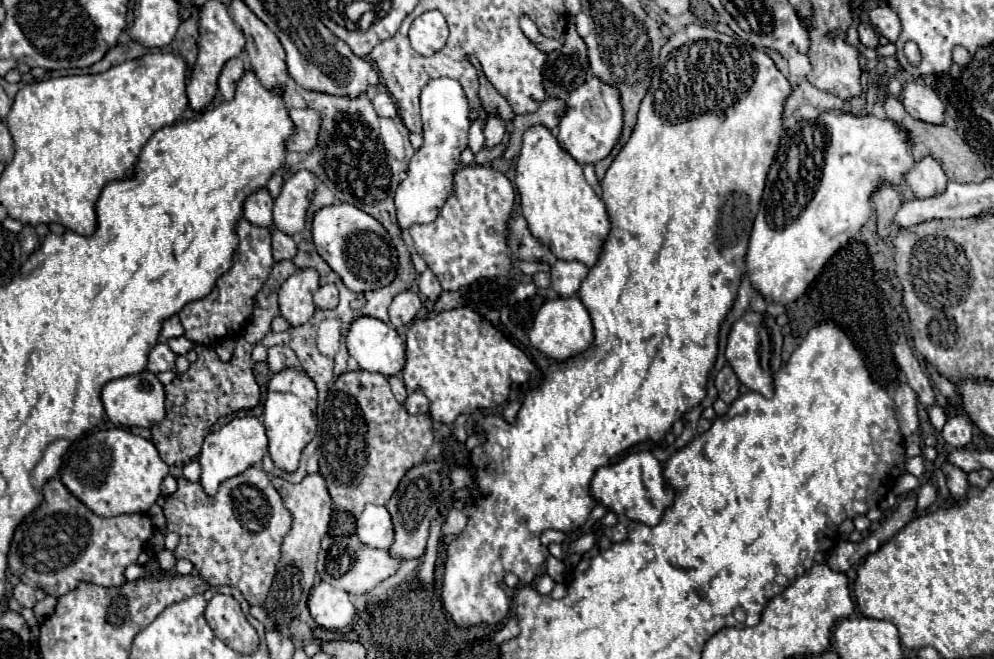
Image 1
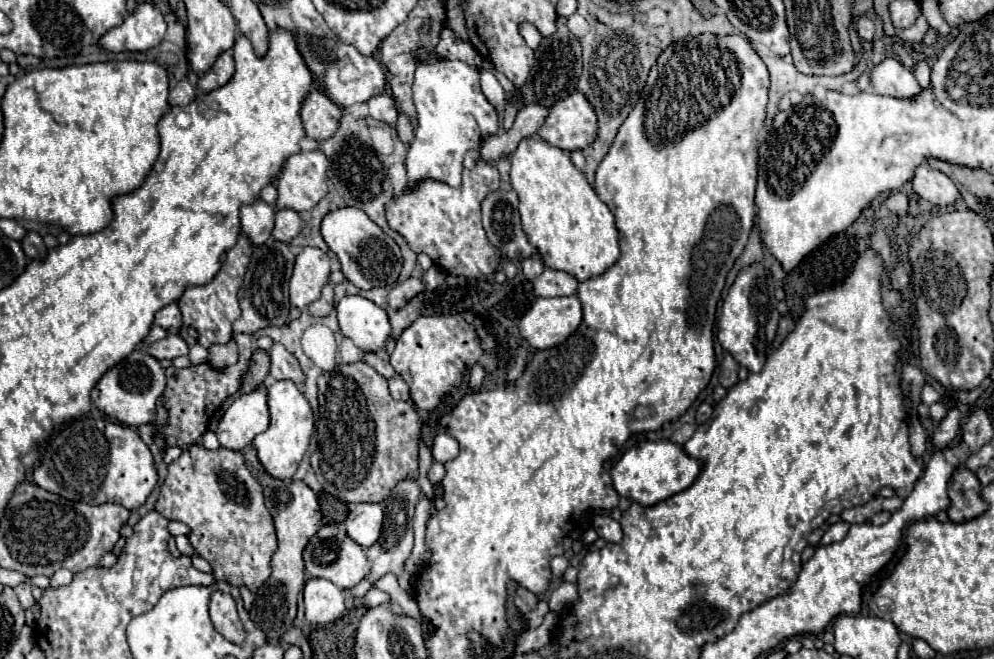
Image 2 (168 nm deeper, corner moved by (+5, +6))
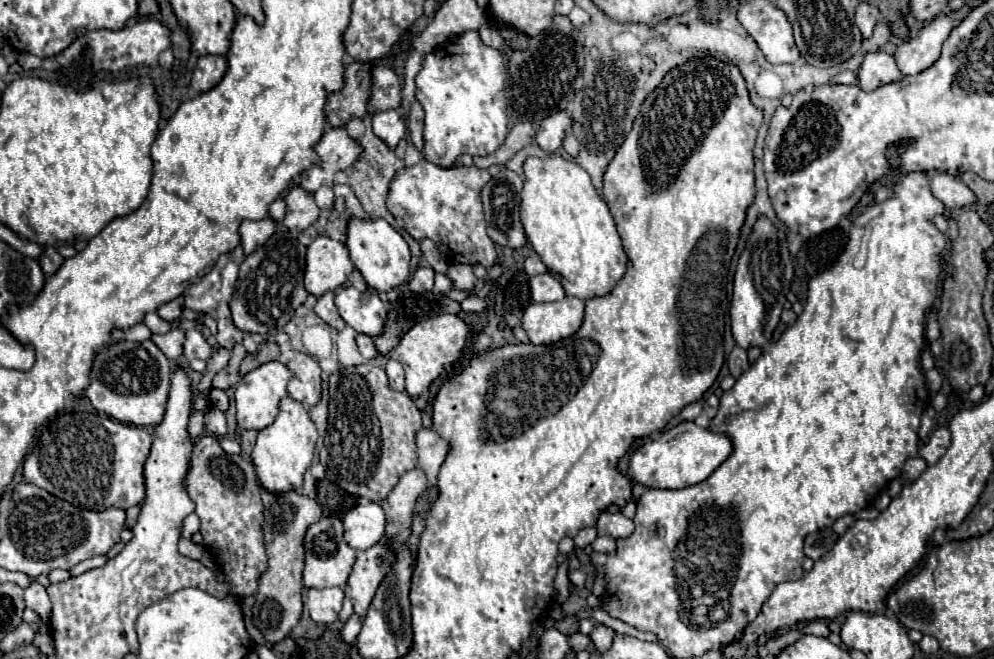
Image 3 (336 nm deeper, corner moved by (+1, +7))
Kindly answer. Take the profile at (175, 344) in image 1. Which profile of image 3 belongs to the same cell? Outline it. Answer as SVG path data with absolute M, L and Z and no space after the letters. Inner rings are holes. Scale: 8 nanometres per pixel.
M135 324L135 326L131 326L131 328L127 328L127 330L119 330L119 328L115 328L115 330L111 330L111 340L133 340L133 342L143 342L143 340L149 340L151 338L151 332L149 332L149 328L145 326L145 324Z

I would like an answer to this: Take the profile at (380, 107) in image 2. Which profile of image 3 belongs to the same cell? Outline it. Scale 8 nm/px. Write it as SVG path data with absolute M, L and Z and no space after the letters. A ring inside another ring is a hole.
M399 110L377 112L373 114L373 132L379 136L391 150L397 148L401 140L407 138L407 124Z

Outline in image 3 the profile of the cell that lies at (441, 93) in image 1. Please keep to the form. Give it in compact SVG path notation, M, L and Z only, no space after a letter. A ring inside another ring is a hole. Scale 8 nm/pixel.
M477 30L451 36L441 48L429 52L423 68L415 76L417 100L425 110L425 150L423 156L439 166L453 166L457 156L487 156L503 144L507 136L505 78L509 58L483 44Z

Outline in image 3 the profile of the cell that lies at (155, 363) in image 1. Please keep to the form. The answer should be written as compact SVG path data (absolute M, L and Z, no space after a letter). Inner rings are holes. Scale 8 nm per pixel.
M189 330L183 342L183 356L187 360L199 358L199 360L209 360L213 356L213 348L209 346L209 342L203 338L201 332L197 330Z

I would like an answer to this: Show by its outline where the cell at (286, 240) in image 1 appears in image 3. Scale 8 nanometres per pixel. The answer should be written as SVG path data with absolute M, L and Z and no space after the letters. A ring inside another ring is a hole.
M293 186L291 192L285 196L287 202L287 214L283 224L289 230L305 230L319 218L319 206L315 204L315 198L311 192L303 190L301 186Z

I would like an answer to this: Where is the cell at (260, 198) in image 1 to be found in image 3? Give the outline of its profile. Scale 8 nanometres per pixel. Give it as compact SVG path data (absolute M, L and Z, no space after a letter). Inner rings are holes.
M271 218L263 220L245 220L239 226L239 236L241 236L241 246L245 256L255 252L255 248L263 246L265 240L275 232L275 222Z

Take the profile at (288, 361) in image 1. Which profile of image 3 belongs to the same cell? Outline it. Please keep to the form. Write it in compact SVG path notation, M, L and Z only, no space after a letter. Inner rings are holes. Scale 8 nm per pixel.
M297 352L287 366L295 372L289 384L289 396L301 402L305 408L315 406L321 400L321 366L309 354Z

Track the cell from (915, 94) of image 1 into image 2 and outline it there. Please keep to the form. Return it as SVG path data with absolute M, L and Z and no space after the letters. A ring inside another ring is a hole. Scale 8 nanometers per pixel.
M887 57L885 61L873 67L871 83L877 93L889 95L895 99L917 99L923 91L915 75L893 57Z

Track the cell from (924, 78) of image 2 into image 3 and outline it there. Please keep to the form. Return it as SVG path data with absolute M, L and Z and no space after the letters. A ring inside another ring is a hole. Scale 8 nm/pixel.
M969 6L959 10L949 10L939 14L933 22L923 26L915 38L899 44L895 48L895 62L903 76L919 74L929 68L941 54L941 44L947 40L949 32L971 12Z

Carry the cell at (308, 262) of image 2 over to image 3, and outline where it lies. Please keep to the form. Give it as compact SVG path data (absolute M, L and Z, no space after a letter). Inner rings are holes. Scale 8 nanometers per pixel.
M319 236L307 248L305 288L315 296L323 296L343 286L353 270L347 246L329 236Z

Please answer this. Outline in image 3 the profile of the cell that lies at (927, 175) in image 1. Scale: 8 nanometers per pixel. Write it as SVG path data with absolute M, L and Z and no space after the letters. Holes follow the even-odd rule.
M949 174L931 176L931 190L933 190L933 196L939 198L949 210L969 206L977 200L975 194L959 178Z

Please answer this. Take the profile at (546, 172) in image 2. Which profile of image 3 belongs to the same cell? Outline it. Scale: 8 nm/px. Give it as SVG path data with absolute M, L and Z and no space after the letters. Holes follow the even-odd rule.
M547 156L547 158L527 158L525 166L525 186L521 190L521 224L525 236L537 256L543 260L549 272L557 274L563 280L567 296L589 300L595 296L607 296L623 278L627 270L627 254L623 252L621 238L617 234L613 216L605 200L597 194L591 184L589 174L565 156Z

